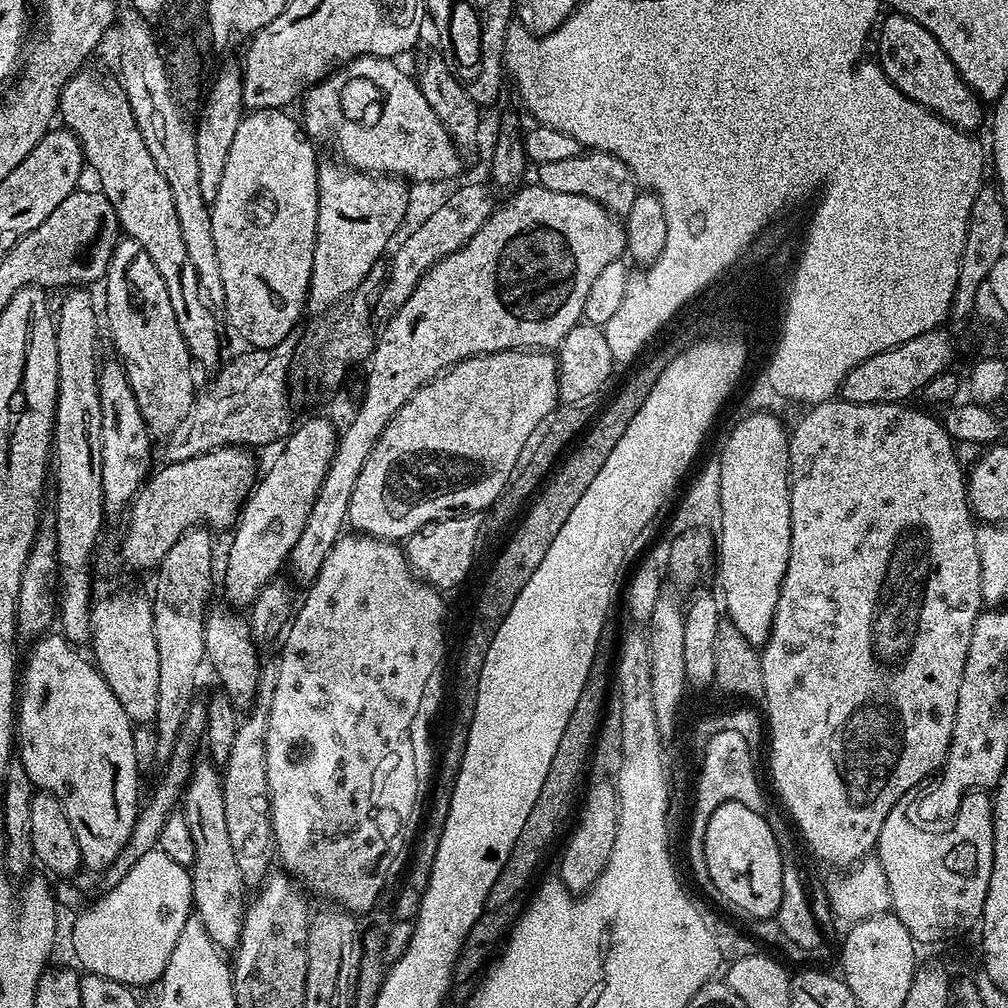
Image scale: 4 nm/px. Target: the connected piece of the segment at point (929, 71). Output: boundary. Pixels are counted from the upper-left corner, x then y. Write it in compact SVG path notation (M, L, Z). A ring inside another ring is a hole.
M889 11L887 15L879 21L874 44L876 40L876 48L880 51L879 66L891 78L893 86L902 94L906 94L906 98L935 112L955 128L973 130L972 128L978 127L980 119L983 116L985 119L986 116L986 112L980 109L982 101L958 74L954 62L946 58L934 34L930 34L930 30L918 26L914 18L903 16L901 12Z

